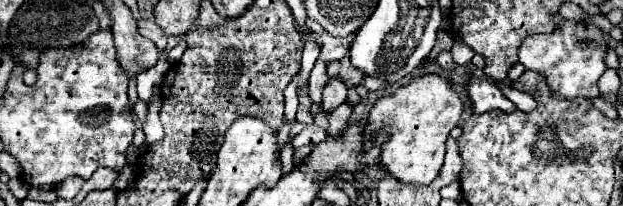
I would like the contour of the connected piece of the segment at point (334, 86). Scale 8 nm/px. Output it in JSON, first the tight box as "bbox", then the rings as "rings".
{"bbox":[323,78,347,112],"rings":[[[329,78],[323,88],[323,108],[327,112],[333,112],[339,104],[343,104],[347,98],[347,86],[341,82],[341,78]]]}

